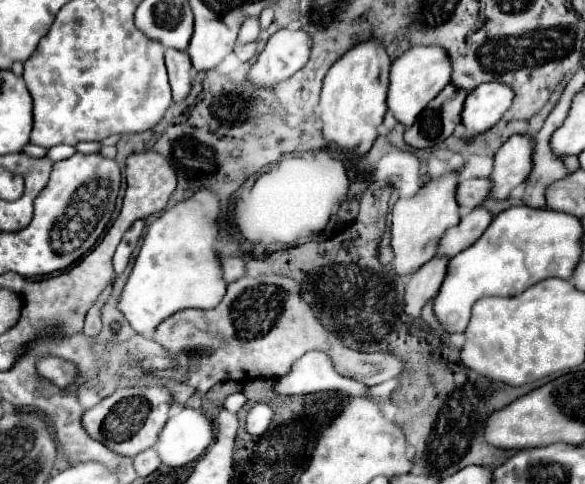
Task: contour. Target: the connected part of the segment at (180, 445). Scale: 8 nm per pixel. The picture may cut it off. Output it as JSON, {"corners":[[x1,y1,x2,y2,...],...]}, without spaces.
{"corners":[[180,408,160,432,156,452,162,464,178,468,194,462,216,438,212,420,202,408]]}

